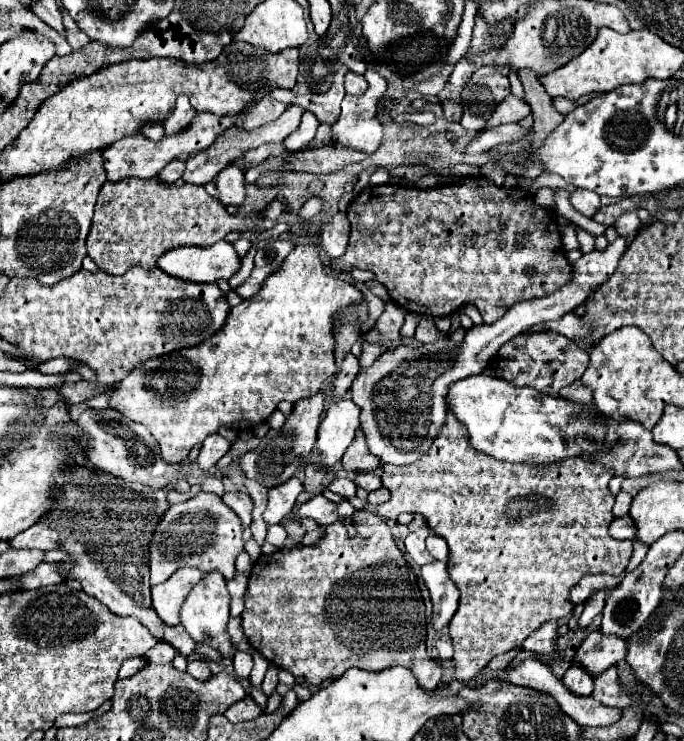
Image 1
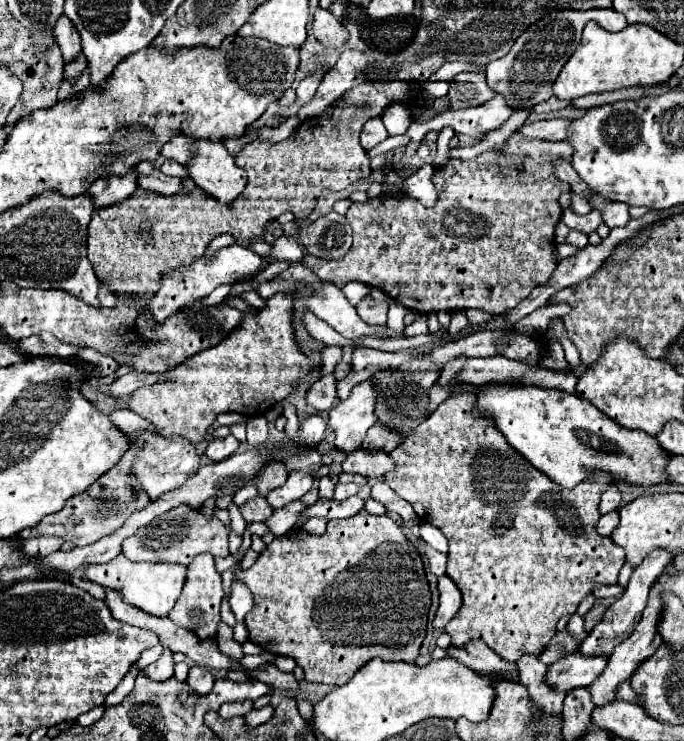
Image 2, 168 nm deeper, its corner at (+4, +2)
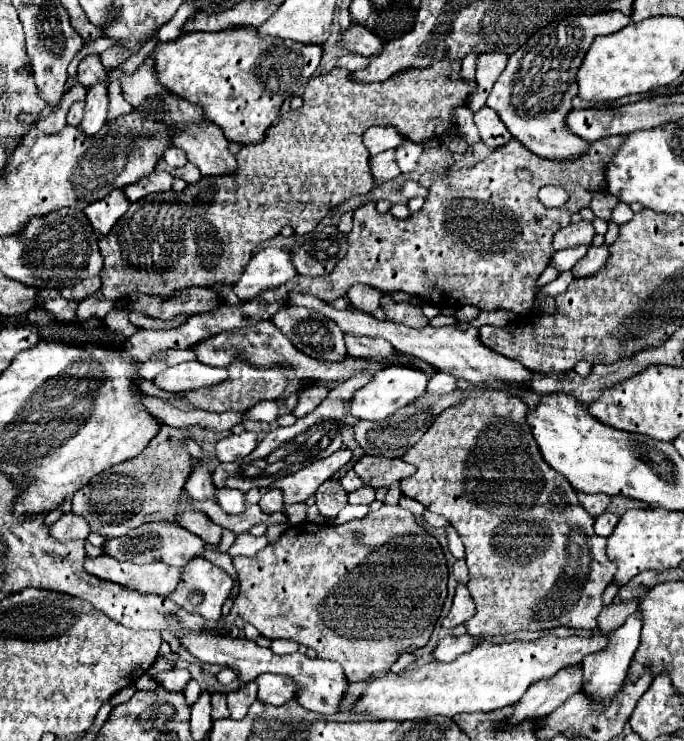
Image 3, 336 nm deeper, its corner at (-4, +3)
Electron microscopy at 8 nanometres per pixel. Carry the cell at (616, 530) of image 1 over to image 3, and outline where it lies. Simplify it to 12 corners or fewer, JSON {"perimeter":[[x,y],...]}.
{"perimeter":[[607,512],[595,520],[595,534],[609,536],[619,514]]}

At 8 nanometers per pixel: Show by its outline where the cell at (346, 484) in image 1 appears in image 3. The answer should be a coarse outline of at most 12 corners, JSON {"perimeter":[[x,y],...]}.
{"perimeter":[[363,486],[349,492],[349,504],[371,504],[375,488]]}

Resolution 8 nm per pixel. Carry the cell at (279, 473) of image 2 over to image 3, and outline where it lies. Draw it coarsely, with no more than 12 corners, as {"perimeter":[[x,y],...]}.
{"perimeter":[[269,490],[259,500],[267,514],[283,510],[283,492]]}

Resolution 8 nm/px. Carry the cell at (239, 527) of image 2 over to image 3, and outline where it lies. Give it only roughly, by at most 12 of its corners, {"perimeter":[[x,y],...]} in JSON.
{"perimeter":[[217,490],[217,501],[228,513],[245,504],[245,492]]}

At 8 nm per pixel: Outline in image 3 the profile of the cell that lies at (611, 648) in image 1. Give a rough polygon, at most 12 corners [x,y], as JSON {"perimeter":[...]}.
{"perimeter":[[583,664],[529,686],[511,724],[537,720],[583,690]]}

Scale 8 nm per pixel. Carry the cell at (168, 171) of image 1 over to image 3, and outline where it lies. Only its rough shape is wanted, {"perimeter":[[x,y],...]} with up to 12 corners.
{"perimeter":[[193,164],[175,168],[175,176],[195,184],[201,172]]}

